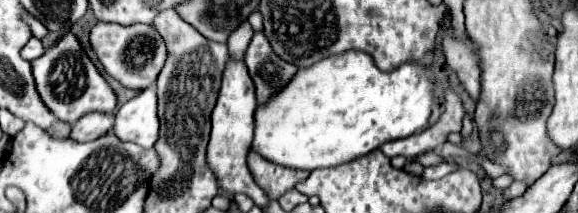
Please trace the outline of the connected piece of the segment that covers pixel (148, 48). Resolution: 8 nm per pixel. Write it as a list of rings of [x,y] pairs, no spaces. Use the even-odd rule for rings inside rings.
[[[97,23],[89,33],[89,43],[99,63],[103,65],[103,69],[113,79],[117,79],[123,87],[133,89],[133,91],[143,91],[149,85],[153,85],[167,57],[165,43],[161,35],[155,31],[155,27],[151,25],[135,23],[135,25],[123,27],[115,23]]]

